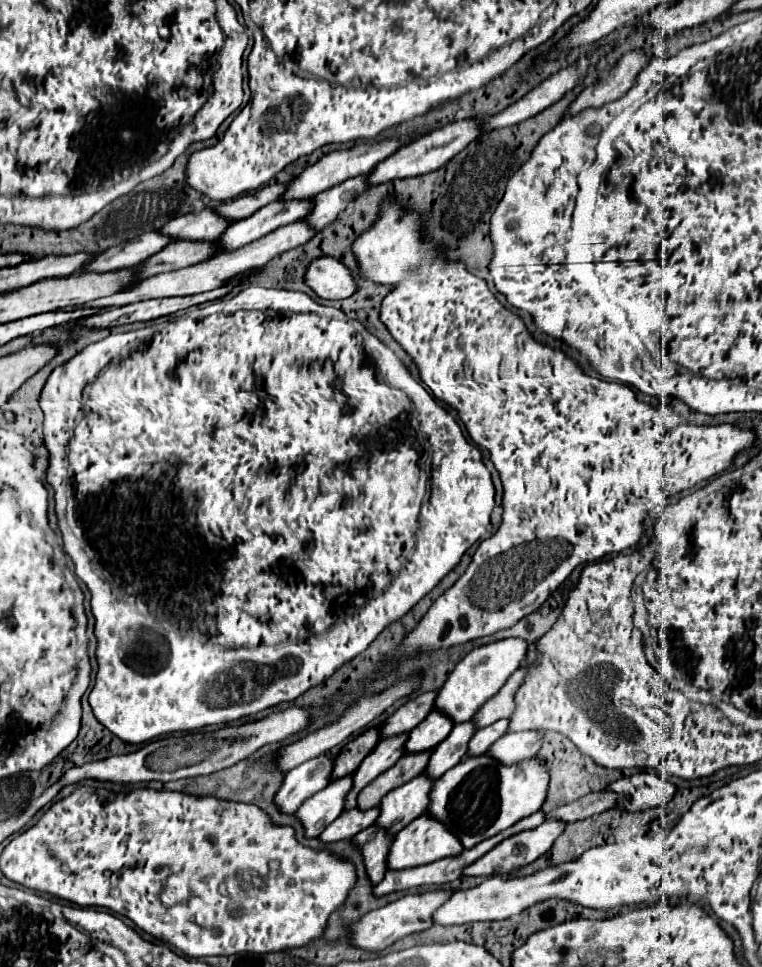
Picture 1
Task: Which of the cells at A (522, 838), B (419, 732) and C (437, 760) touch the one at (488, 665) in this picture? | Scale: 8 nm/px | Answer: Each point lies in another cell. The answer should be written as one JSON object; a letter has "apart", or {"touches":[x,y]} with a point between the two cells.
{"A":"apart","B":{"touches":[445,714]},"C":{"touches":[464,721]}}

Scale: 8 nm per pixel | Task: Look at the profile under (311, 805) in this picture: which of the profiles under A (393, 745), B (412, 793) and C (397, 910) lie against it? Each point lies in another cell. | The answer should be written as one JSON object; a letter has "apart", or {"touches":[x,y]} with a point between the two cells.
{"A":{"touches":[350,791]},"B":"apart","C":"apart"}

